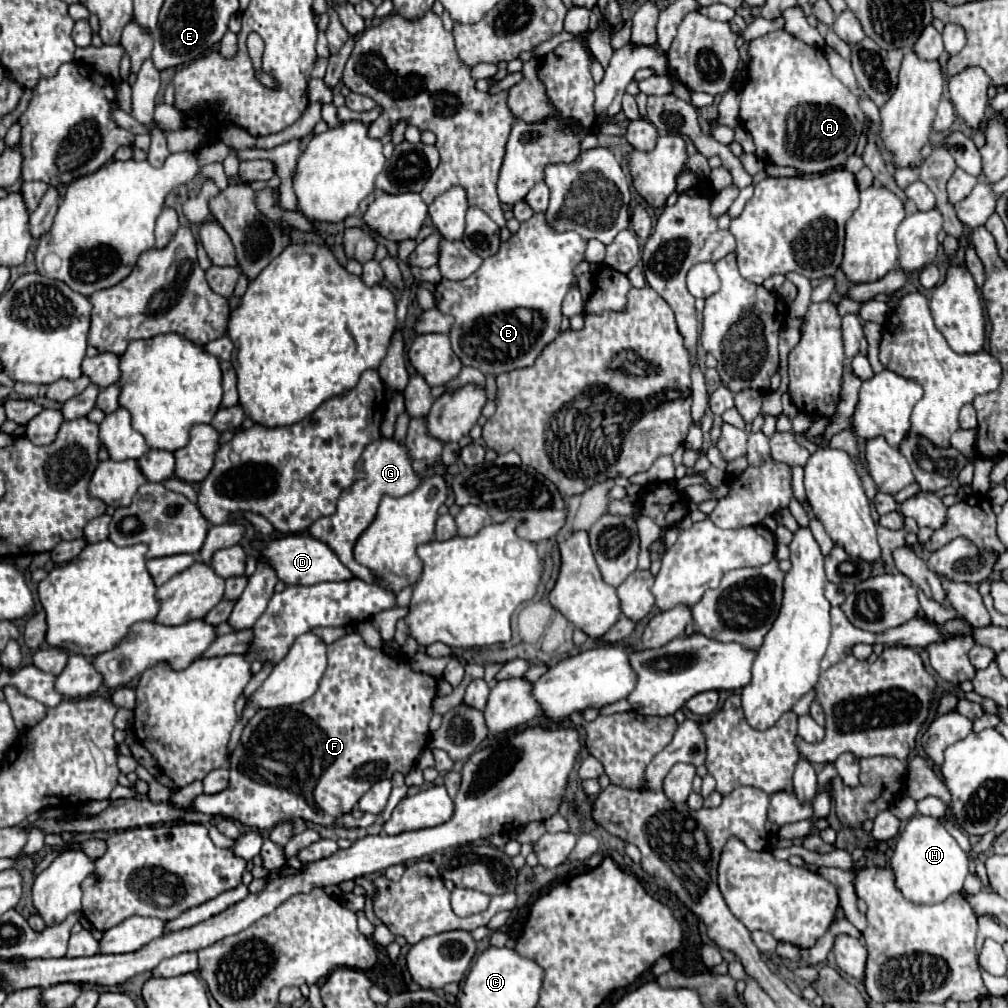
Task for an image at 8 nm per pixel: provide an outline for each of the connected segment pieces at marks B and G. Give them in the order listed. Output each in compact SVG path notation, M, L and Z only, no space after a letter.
M538 212L530 220L522 222L518 232L514 232L510 240L500 246L498 254L494 258L486 258L470 278L460 282L442 280L438 284L442 300L436 306L444 314L452 314L456 320L450 330L450 340L452 350L458 358L462 358L462 364L494 376L532 366L542 350L560 334L562 300L576 284L574 268L584 260L584 252L586 240L578 232L558 232L548 224L546 214Z
M380 438L366 446L366 450L362 454L362 472L364 472L364 478L356 480L354 486L350 486L348 490L344 490L340 494L336 512L330 516L318 518L316 522L312 522L312 526L308 530L314 538L322 538L322 542L326 542L338 554L338 558L342 558L342 562L346 562L346 566L350 570L354 570L356 578L374 584L374 582L378 582L376 574L370 568L366 568L354 560L354 544L360 538L360 534L372 524L380 498L384 494L390 494L390 496L410 494L412 490L416 490L422 484L424 476L414 470L408 448L402 442L396 442L394 438Z

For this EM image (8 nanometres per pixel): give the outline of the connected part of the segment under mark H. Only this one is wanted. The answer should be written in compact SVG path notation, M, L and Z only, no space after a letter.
M916 814L908 820L904 832L898 836L890 866L896 874L898 888L910 902L942 902L950 894L962 890L964 878L968 874L968 854L958 846L950 832L940 824L940 820L924 814Z

